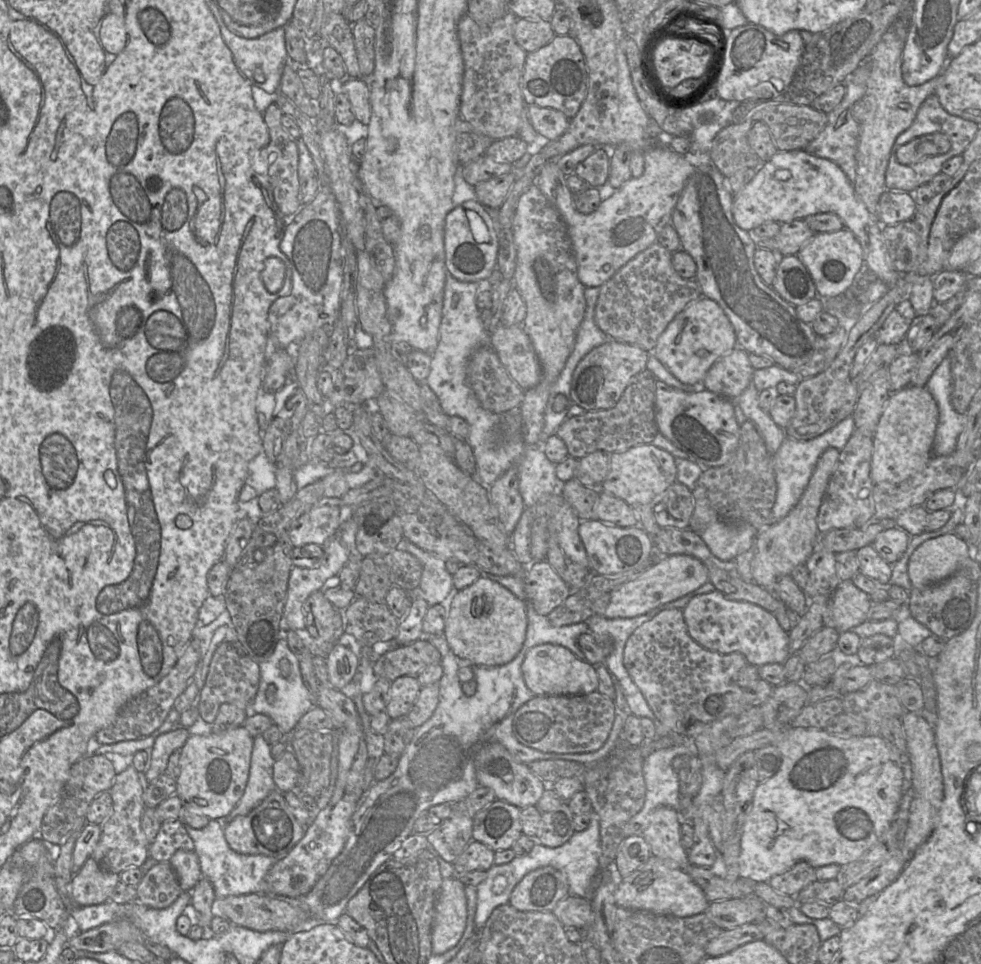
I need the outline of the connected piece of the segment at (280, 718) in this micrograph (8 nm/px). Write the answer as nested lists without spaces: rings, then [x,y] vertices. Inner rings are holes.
[[[280,629],[280,639],[276,644],[274,652],[266,661],[258,663],[260,666],[260,680],[257,693],[250,704],[250,711],[269,716],[284,735],[291,735],[301,717],[310,711],[315,704],[311,700],[309,691],[302,679],[299,660],[289,649],[285,638],[286,632]],[[282,659],[287,659],[291,664],[291,672],[288,676],[283,676],[280,671],[280,661]],[[270,684],[276,687],[275,700],[271,704],[266,699],[266,689]]]

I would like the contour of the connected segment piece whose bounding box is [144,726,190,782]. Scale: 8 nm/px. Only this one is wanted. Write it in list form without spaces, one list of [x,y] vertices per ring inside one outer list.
[[[181,726],[156,738],[151,750],[150,767],[144,772],[146,782],[165,773],[170,755],[183,747],[189,735],[188,728]]]

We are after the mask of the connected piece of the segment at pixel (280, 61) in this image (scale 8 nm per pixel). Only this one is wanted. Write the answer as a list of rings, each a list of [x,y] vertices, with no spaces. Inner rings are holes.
[[[220,14],[221,21],[218,21],[221,35],[224,43],[232,53],[232,57],[237,70],[247,79],[251,86],[257,86],[267,93],[275,93],[279,90],[281,77],[284,67],[289,62],[289,57],[285,46],[284,27],[277,28],[255,39],[246,39],[231,31],[224,23]],[[256,68],[261,68],[265,74],[265,81],[262,83],[253,83],[253,72]]]

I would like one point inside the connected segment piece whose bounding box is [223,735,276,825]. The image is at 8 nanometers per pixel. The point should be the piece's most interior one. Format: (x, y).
(260, 784)

